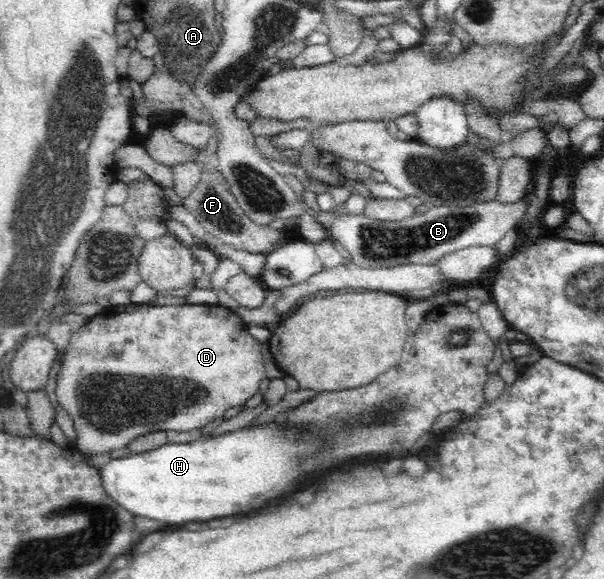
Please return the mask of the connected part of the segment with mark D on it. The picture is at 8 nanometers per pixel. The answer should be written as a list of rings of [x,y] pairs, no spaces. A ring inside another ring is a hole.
[[[185,302],[181,306],[151,306],[151,305],[125,305],[125,306],[115,306],[109,310],[106,305],[103,310],[93,317],[91,320],[88,320],[81,328],[73,333],[73,336],[70,338],[69,344],[66,346],[62,368],[59,371],[57,376],[57,385],[56,385],[56,399],[58,404],[62,406],[63,410],[67,411],[67,414],[71,417],[74,424],[74,430],[77,434],[76,441],[71,444],[73,450],[81,453],[83,456],[89,455],[100,455],[103,453],[111,453],[114,450],[119,450],[120,448],[127,447],[133,440],[139,438],[139,436],[145,436],[145,434],[151,434],[151,432],[159,432],[159,430],[175,430],[175,432],[187,432],[187,430],[195,430],[200,427],[204,427],[213,421],[216,418],[224,416],[224,412],[229,410],[229,407],[233,408],[239,405],[245,404],[252,396],[257,394],[259,390],[259,382],[266,378],[265,376],[265,362],[263,361],[263,355],[260,351],[260,343],[253,338],[249,333],[248,325],[242,321],[236,313],[234,313],[229,307],[223,307],[219,304],[217,305],[187,305]]]

